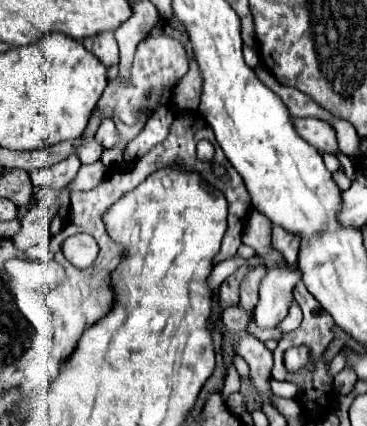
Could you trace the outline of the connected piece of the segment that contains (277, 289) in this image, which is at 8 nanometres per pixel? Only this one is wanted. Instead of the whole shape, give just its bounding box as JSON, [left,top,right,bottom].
[253,264,301,328]

